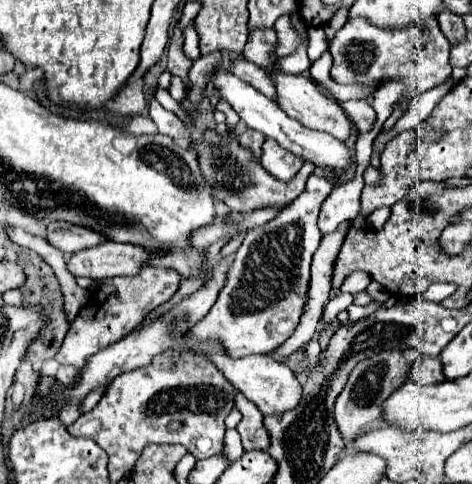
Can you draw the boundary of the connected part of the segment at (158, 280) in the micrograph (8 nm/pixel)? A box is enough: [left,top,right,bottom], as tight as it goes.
[55,267,182,367]

